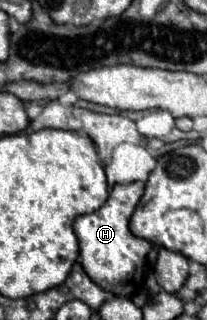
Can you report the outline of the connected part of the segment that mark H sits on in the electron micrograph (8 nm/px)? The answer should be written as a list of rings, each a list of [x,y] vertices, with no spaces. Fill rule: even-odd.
[[[143,182],[131,184],[115,184],[109,192],[107,202],[93,214],[83,214],[75,218],[73,230],[79,240],[79,256],[81,266],[87,276],[107,292],[119,298],[131,298],[143,286],[143,268],[147,252],[151,250],[151,242],[137,238],[129,230],[129,218],[143,196]]]

